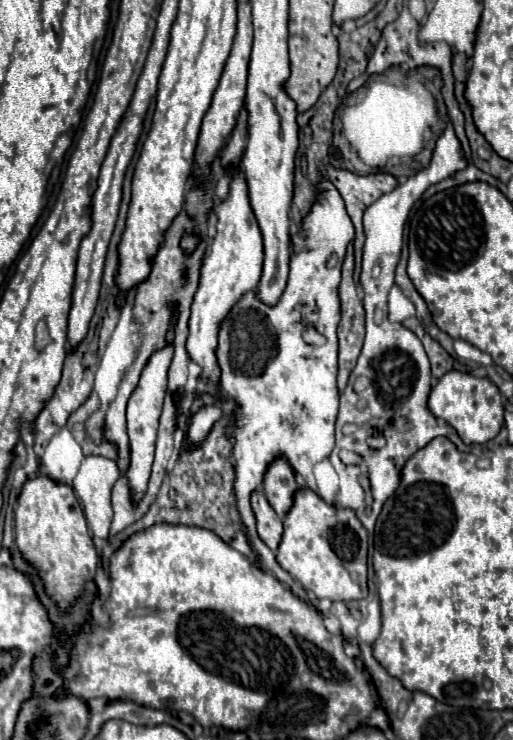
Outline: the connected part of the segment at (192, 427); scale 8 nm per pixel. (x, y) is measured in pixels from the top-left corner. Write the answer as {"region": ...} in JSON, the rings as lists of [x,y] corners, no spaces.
{"region":[[[208,404],[204,408],[200,408],[194,416],[188,418],[188,442],[202,442],[206,438],[206,434],[210,432],[212,424],[222,416],[220,406]]]}

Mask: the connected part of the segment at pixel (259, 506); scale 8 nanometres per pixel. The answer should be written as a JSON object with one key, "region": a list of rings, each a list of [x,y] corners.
{"region":[[[262,490],[252,492],[252,510],[256,516],[256,526],[258,526],[258,536],[260,540],[274,552],[280,544],[280,536],[282,536],[282,520],[278,518],[278,514],[274,512],[274,508],[268,504],[266,496]]]}

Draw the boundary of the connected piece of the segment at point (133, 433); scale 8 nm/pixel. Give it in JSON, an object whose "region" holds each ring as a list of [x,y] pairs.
{"region":[[[166,346],[164,350],[158,350],[150,356],[146,368],[142,370],[140,384],[134,390],[134,394],[128,400],[128,438],[130,438],[130,468],[126,472],[128,482],[134,492],[134,502],[138,502],[146,490],[148,478],[150,478],[150,466],[154,460],[154,440],[156,440],[156,428],[158,418],[162,410],[162,400],[166,394],[166,372],[168,364],[172,360],[172,346]]]}

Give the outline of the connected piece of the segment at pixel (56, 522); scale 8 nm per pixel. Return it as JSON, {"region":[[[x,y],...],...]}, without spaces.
{"region":[[[44,474],[28,478],[18,496],[14,520],[16,544],[20,552],[40,570],[48,594],[62,608],[70,608],[74,598],[80,596],[84,582],[94,580],[98,566],[98,552],[72,486],[60,484]]]}

